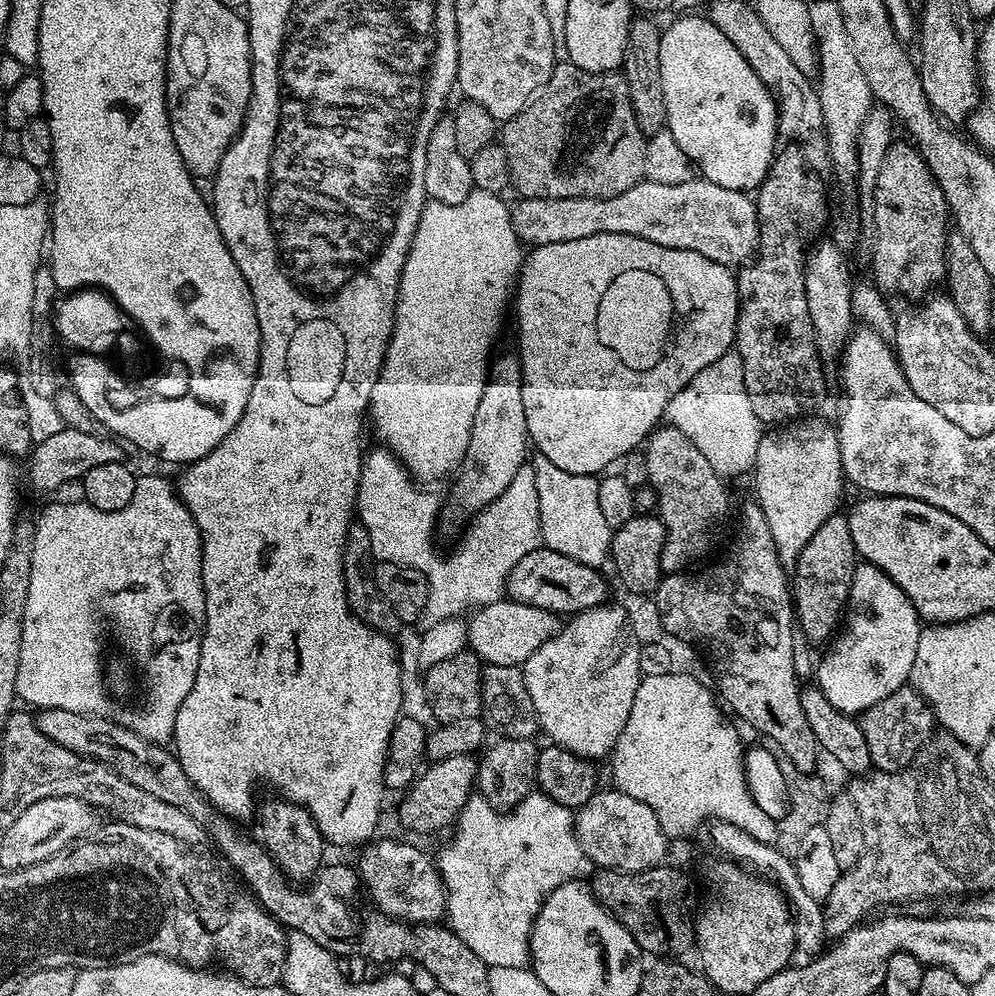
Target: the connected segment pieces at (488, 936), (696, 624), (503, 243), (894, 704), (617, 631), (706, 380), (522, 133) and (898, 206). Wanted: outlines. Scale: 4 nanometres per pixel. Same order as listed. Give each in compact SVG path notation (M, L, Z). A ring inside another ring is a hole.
M539 790L531 792L517 808L511 810L495 808L483 796L473 794L469 796L467 802L464 804L464 809L456 817L454 821L455 828L456 833L453 834L452 841L440 852L440 860L438 856L440 876L444 879L446 889L447 923L450 925L452 931L458 934L458 938L462 938L462 942L466 942L466 946L470 946L470 950L474 950L474 954L478 954L478 958L482 958L482 962L487 964L489 968L497 968L498 966L506 966L507 968L525 967L530 960L528 955L528 951L530 950L528 937L532 935L532 923L535 922L536 916L540 912L540 907L544 904L544 899L554 890L558 890L558 886L562 886L571 880L583 881L585 878L591 877L594 872L592 859L585 854L582 846L576 841L576 825L574 823L573 809L566 806L558 806L558 802L554 802L554 798L545 796Z
M750 502L741 510L740 524L744 529L737 534L725 560L718 561L705 572L693 573L692 570L685 570L665 575L661 579L654 593L656 612L660 615L661 626L670 635L677 636L688 644L701 644L708 651L709 658L716 660L714 688L719 699L725 705L728 703L754 731L773 740L768 742L775 745L779 752L786 754L786 758L790 758L790 762L798 766L801 774L812 774L817 771L818 745L814 730L810 730L810 722L806 722L806 714L802 714L802 688L794 670L794 650L791 646L794 601L790 576L779 560L766 517L756 502Z
M473 187L471 194L469 194L468 197L465 198L463 202L461 202L461 204L443 204L437 200L428 200L427 203L425 203L422 214L420 215L420 221L416 227L414 238L410 242L408 257L402 266L402 274L400 275L400 289L396 295L396 317L394 318L394 326L392 327L392 337L388 343L384 365L378 374L378 382L374 382L374 390L372 391L372 403L370 405L370 428L373 428L373 430L376 431L376 436L378 439L380 439L377 441L379 441L383 447L387 448L389 452L395 454L399 458L400 463L403 464L404 467L412 473L413 477L415 477L417 481L420 482L428 482L424 480L440 480L444 475L447 474L447 472L450 472L450 474L455 473L460 467L460 463L463 461L464 455L466 454L467 450L467 443L470 442L471 426L474 424L474 414L478 407L479 398L482 396L483 388L487 384L490 357L493 355L492 347L495 346L496 339L498 339L500 336L500 326L504 320L504 308L500 304L506 303L507 300L509 303L510 293L514 288L514 281L517 279L518 273L520 271L520 265L522 263L522 251L520 252L520 248L522 249L522 242L516 237L516 231L512 229L512 214L509 205L507 203L504 205L500 199L501 197L497 195L497 193L487 192L481 188Z
M911 686L894 690L894 694L882 698L882 702L859 713L858 719L866 738L866 746L870 749L872 767L881 772L902 771L934 736L934 713L924 703L920 693Z
M605 602L585 612L577 612L572 620L563 625L550 642L542 642L534 654L522 666L526 690L530 690L530 702L538 714L540 732L548 735L551 743L584 756L588 760L599 761L599 756L607 757L615 749L618 738L630 718L630 706L638 694L642 675L639 670L639 650L641 645L632 637L628 625L628 612L620 604Z
M736 351L722 354L722 358L694 374L694 378L670 398L666 420L702 452L720 477L735 478L753 471L762 425L744 389L742 358Z
M567 62L557 63L543 88L524 105L524 109L519 114L499 129L498 140L506 150L506 162L510 166L512 175L511 187L513 189L516 187L520 191L519 195L524 198L542 198L543 200L550 198L614 198L614 194L622 194L622 190L630 190L630 186L639 184L644 179L648 142L645 132L638 126L638 118L634 114L634 106L630 102L630 86L626 86L626 78L619 71L587 72Z
M894 142L888 147L872 191L870 223L876 227L876 241L872 244L871 279L889 297L923 297L933 291L932 284L944 280L944 246L950 231L948 203L924 157L908 144Z

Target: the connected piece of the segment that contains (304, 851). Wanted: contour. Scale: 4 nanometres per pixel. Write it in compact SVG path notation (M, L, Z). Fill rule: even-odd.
M272 798L264 809L261 807L260 825L254 831L255 839L264 845L264 849L272 856L272 861L288 875L293 882L308 882L320 871L324 860L326 841L318 830L314 818L306 809L291 804L283 798Z

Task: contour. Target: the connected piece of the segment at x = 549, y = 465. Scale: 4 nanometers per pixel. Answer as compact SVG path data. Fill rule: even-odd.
M539 454L531 457L530 466L534 470L534 486L538 486L538 514L543 547L558 554L566 554L566 558L574 558L574 562L582 562L597 570L603 569L603 564L607 565L610 560L614 530L598 507L600 480L596 476L558 470L550 458Z

